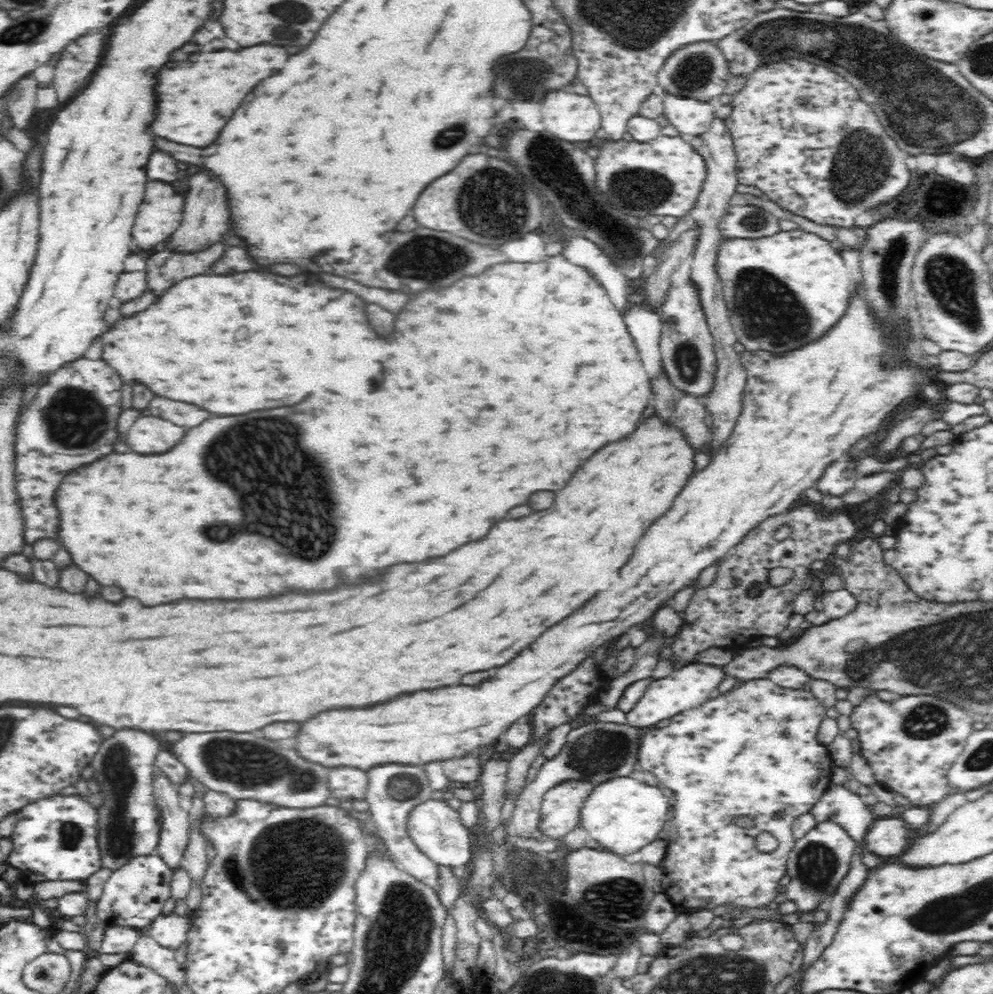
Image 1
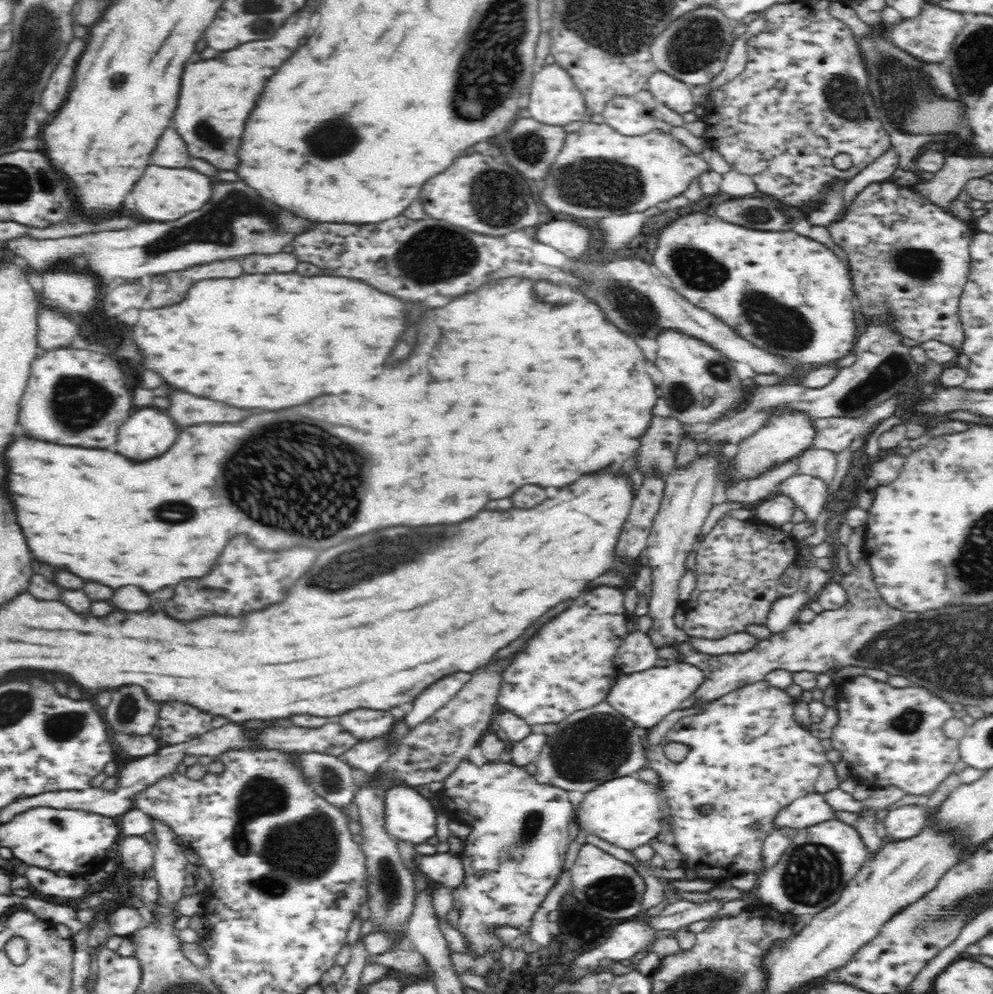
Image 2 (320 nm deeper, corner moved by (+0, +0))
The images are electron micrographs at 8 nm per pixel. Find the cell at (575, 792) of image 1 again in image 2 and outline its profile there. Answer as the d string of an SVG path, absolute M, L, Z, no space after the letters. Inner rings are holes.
M469 759L460 762L460 766L444 780L443 789L440 791L439 802L448 812L454 813L455 819L468 824L470 829L472 829L470 836L464 841L464 850L460 855L460 859L464 863L464 871L466 871L466 880L464 880L464 884L460 884L458 890L452 890L451 892L452 896L454 896L453 907L458 908L460 911L459 920L455 927L464 936L464 940L466 940L466 944L473 956L484 956L486 952L498 952L502 948L503 942L494 936L492 930L496 930L496 928L503 925L508 925L518 928L524 934L528 933L532 916L534 916L534 913L538 910L538 907L542 904L548 892L558 882L567 856L568 843L571 841L567 828L570 826L572 819L576 819L574 806L570 802L567 790L558 788L557 786L550 786L549 784L538 784L533 779L533 775L528 774L524 768L512 768L510 764L504 764L504 760L498 760L498 764L494 762L494 766L492 764L486 764L486 766L480 766L480 768L474 766Z

